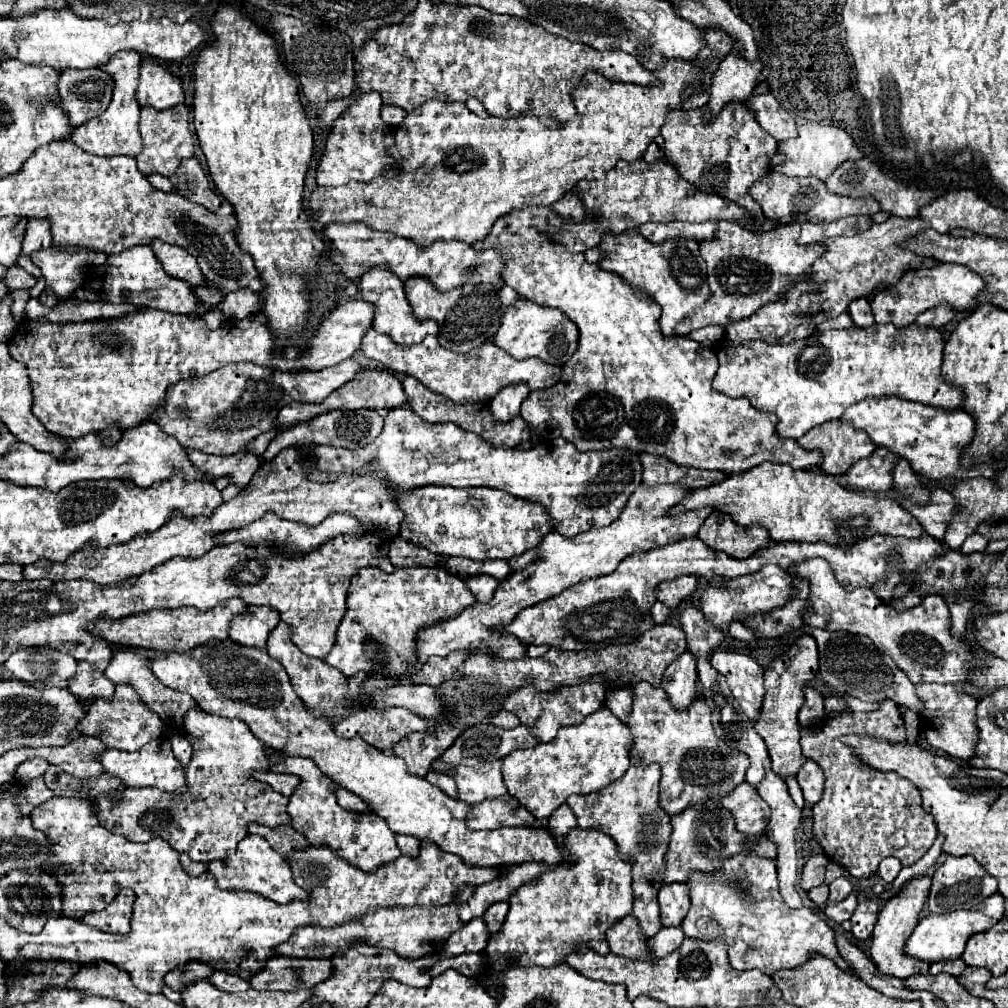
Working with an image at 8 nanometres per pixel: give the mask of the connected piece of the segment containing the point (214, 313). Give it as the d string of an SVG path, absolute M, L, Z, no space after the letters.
M220 308L208 310L208 312L204 314L204 322L206 322L208 330L218 330L220 324L222 324L222 310L220 310Z

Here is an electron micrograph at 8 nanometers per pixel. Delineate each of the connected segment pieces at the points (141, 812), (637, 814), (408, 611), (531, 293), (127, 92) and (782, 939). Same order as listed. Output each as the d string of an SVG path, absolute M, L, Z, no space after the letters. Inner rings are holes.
M190 710L184 718L184 736L194 748L190 762L184 766L186 790L162 792L156 788L126 788L120 802L112 802L110 794L104 794L94 800L94 812L104 828L132 842L162 838L176 852L186 852L196 862L212 862L216 858L228 858L236 850L236 844L248 834L250 822L268 828L290 824L286 812L288 798L250 774L268 772L270 758L264 752L264 744L254 738L242 720Z
M656 764L652 766L630 766L626 774L612 782L610 786L602 788L600 792L586 794L586 796L568 796L566 804L574 812L578 820L578 828L584 830L602 830L608 836L614 838L618 844L622 856L634 858L632 866L632 888L634 888L634 910L632 914L640 920L642 930L648 938L652 938L660 928L660 916L658 916L658 890L650 884L652 876L664 868L664 852L668 846L668 838L672 832L670 818L664 814L664 810L658 804L658 782L660 782L660 768Z
M410 566L410 568L396 568L392 574L374 568L362 568L350 584L346 602L348 610L338 626L336 644L332 646L324 662L338 668L348 678L354 676L358 670L364 670L364 672L382 672L386 676L402 680L402 676L408 670L416 670L408 680L414 686L428 684L432 688L440 688L440 684L444 682L460 680L464 660L470 654L468 650L452 652L446 658L432 656L426 662L420 662L416 654L416 640L422 628L434 626L462 612L462 602L460 604L440 602L446 600L446 596L474 596L474 594L466 588L466 584L460 578L448 574L442 568Z
M534 206L514 210L500 216L490 234L476 246L482 250L500 250L506 258L506 268L502 270L504 282L530 302L560 308L580 330L578 350L562 366L560 382L546 392L530 392L530 396L522 402L520 416L530 424L532 434L546 440L562 436L582 452L628 448L636 454L650 452L668 456L668 460L682 466L722 470L726 474L744 472L768 460L790 464L798 470L818 466L822 460L818 452L804 450L796 440L786 440L776 434L774 426L778 420L772 412L760 412L748 398L730 398L712 388L712 378L718 366L718 358L712 348L700 346L688 336L662 336L659 324L661 308L654 304L654 300L650 300L644 292L630 288L618 274L602 270L598 264L588 264L584 254L568 254L562 244L548 240L546 234L550 228L558 226L562 226L562 220L550 208ZM724 450L732 450L734 454L726 456Z
M126 50L126 52L116 54L106 66L100 66L102 70L106 70L114 78L114 84L116 84L114 86L114 96L112 96L112 102L110 102L108 110L102 116L88 120L86 124L82 124L74 130L72 142L78 144L82 150L86 150L90 154L98 154L98 156L118 156L118 154L138 156L142 152L142 136L140 136L140 130L138 130L140 106L136 102L140 62L142 62L142 56L138 52Z
M744 836L744 846L738 854L726 858L722 862L720 870L714 872L690 872L686 886L690 888L690 910L682 922L682 930L686 936L700 938L700 940L722 940L728 944L730 960L736 970L750 970L758 968L764 974L772 976L776 970L782 968L796 968L798 964L804 964L808 960L810 952L818 952L830 960L834 960L840 968L848 970L848 964L840 958L834 942L834 930L828 928L828 924L810 908L786 908L786 902L782 902L782 896L778 892L778 876L776 876L776 862L764 856L758 856L754 846L758 844L758 836ZM748 880L748 886L742 888L740 882Z

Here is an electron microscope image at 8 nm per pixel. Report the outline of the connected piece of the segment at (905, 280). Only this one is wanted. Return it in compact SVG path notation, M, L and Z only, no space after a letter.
M940 264L930 270L920 268L916 272L906 272L898 284L880 290L872 300L872 314L878 324L892 322L896 328L904 328L910 326L920 312L938 304L948 304L956 312L970 312L980 304L978 292L984 292L984 288L984 280L976 272L970 272L966 266L960 264Z

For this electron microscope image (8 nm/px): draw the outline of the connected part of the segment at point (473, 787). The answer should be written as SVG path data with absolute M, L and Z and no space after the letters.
M488 760L476 766L456 766L448 774L456 780L458 798L470 804L510 796L502 780L502 760Z

